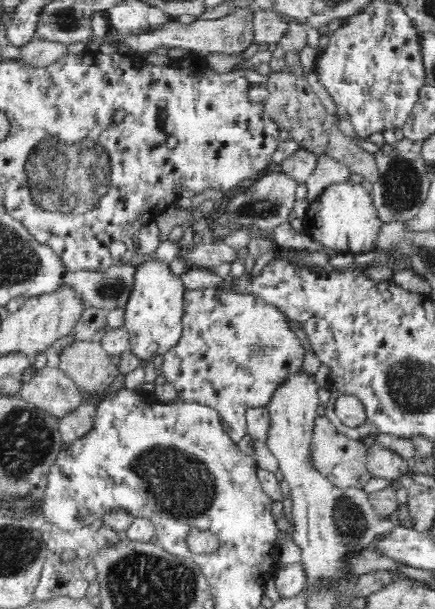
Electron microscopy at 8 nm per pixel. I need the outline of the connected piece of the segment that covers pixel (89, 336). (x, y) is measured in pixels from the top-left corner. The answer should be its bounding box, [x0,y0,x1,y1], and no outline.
[54,305,108,356]

